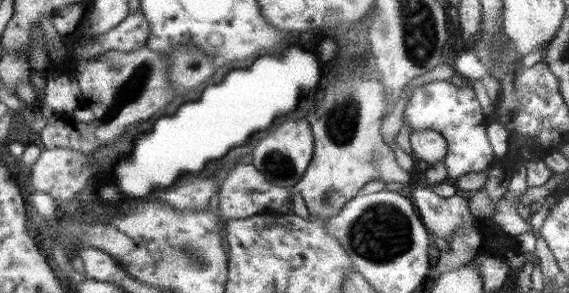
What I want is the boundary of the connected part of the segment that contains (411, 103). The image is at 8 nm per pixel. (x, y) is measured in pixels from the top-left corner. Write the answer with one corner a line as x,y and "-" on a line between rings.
445,80
423,83
413,90
403,115
412,130
431,128
441,133
448,145
445,162
451,179
458,179
466,173
485,171
492,165
495,156
487,136
490,119
483,114
472,82
463,88

